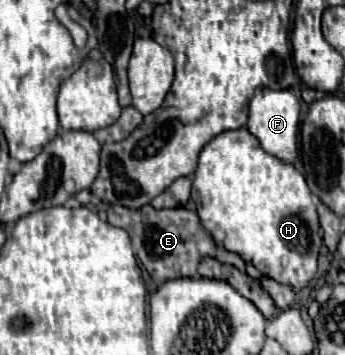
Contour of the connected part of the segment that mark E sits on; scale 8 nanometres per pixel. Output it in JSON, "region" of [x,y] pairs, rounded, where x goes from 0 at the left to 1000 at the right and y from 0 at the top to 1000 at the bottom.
{"region":[[[316,577],[310,623],[374,656],[391,718],[455,797],[478,797],[490,780],[565,775],[577,724],[588,718],[629,724],[646,741],[675,741],[687,758],[710,763],[704,730],[687,713],[635,696],[617,668],[583,639],[577,606],[565,594],[542,594],[536,583],[449,589],[443,577],[414,577],[409,589],[362,589],[351,577]]]}

